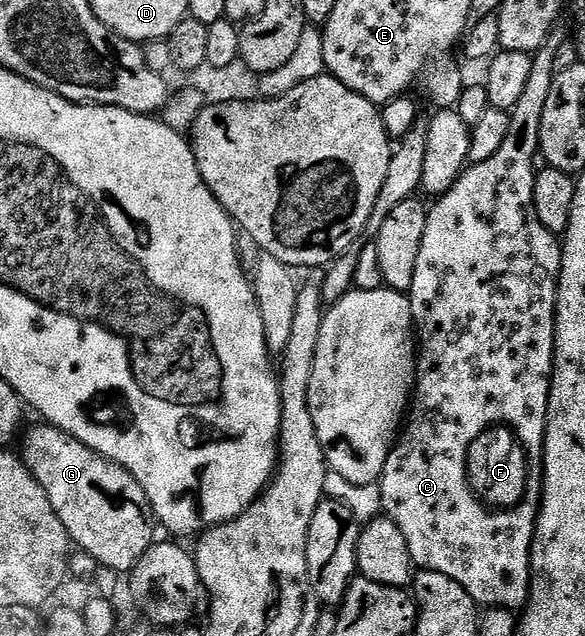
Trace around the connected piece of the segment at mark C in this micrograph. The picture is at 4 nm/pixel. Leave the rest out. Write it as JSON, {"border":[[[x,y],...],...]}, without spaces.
{"border":[[[546,44],[541,47],[540,50],[536,51],[532,55],[533,63],[531,64],[531,76],[527,76],[527,85],[523,88],[523,93],[519,95],[519,104],[515,104],[513,110],[508,111],[509,115],[509,127],[507,128],[506,139],[503,140],[503,144],[499,146],[499,150],[495,152],[490,159],[483,160],[481,163],[466,165],[465,169],[461,171],[461,174],[457,178],[457,182],[447,191],[445,194],[440,195],[436,199],[437,202],[428,211],[429,219],[425,225],[425,231],[423,232],[423,244],[419,248],[419,260],[415,260],[415,276],[411,280],[411,288],[407,292],[407,297],[409,303],[411,304],[411,312],[413,313],[413,324],[415,327],[415,338],[419,343],[419,349],[417,350],[417,372],[415,375],[415,385],[413,387],[413,393],[411,395],[411,409],[407,414],[407,421],[404,423],[403,429],[400,431],[399,437],[396,439],[395,445],[392,450],[390,450],[387,456],[387,464],[383,468],[381,477],[379,479],[379,485],[382,492],[382,506],[381,509],[387,515],[387,517],[398,525],[399,531],[403,532],[403,537],[407,542],[407,548],[410,550],[410,556],[412,561],[416,563],[418,567],[424,568],[426,570],[434,570],[439,572],[443,576],[447,576],[451,580],[455,580],[455,584],[459,584],[466,592],[467,596],[471,596],[471,600],[481,608],[496,608],[498,610],[512,610],[514,612],[520,611],[524,607],[525,603],[529,601],[529,557],[533,551],[533,534],[537,531],[537,512],[541,508],[541,488],[543,485],[542,479],[540,477],[535,478],[535,476],[529,476],[526,480],[526,492],[522,496],[521,502],[517,506],[512,506],[509,509],[494,509],[485,505],[480,498],[475,495],[471,486],[469,485],[468,472],[466,470],[466,458],[468,456],[469,446],[474,440],[481,434],[483,428],[488,427],[508,427],[510,430],[516,434],[517,440],[521,443],[522,449],[525,450],[526,454],[530,459],[535,460],[535,458],[540,459],[542,457],[543,451],[545,449],[545,421],[547,420],[547,408],[549,407],[549,389],[553,383],[553,337],[555,336],[555,324],[553,323],[553,317],[557,315],[557,278],[561,275],[561,242],[559,241],[558,235],[552,234],[547,228],[543,228],[539,224],[537,219],[537,213],[533,207],[533,179],[535,177],[535,165],[533,166],[533,157],[536,159],[539,154],[539,147],[541,145],[541,121],[543,120],[543,104],[547,104],[547,92],[551,92],[551,84],[553,83],[553,75],[555,73],[553,69],[553,64],[555,62],[555,56],[557,55],[556,49],[552,45]]]}

